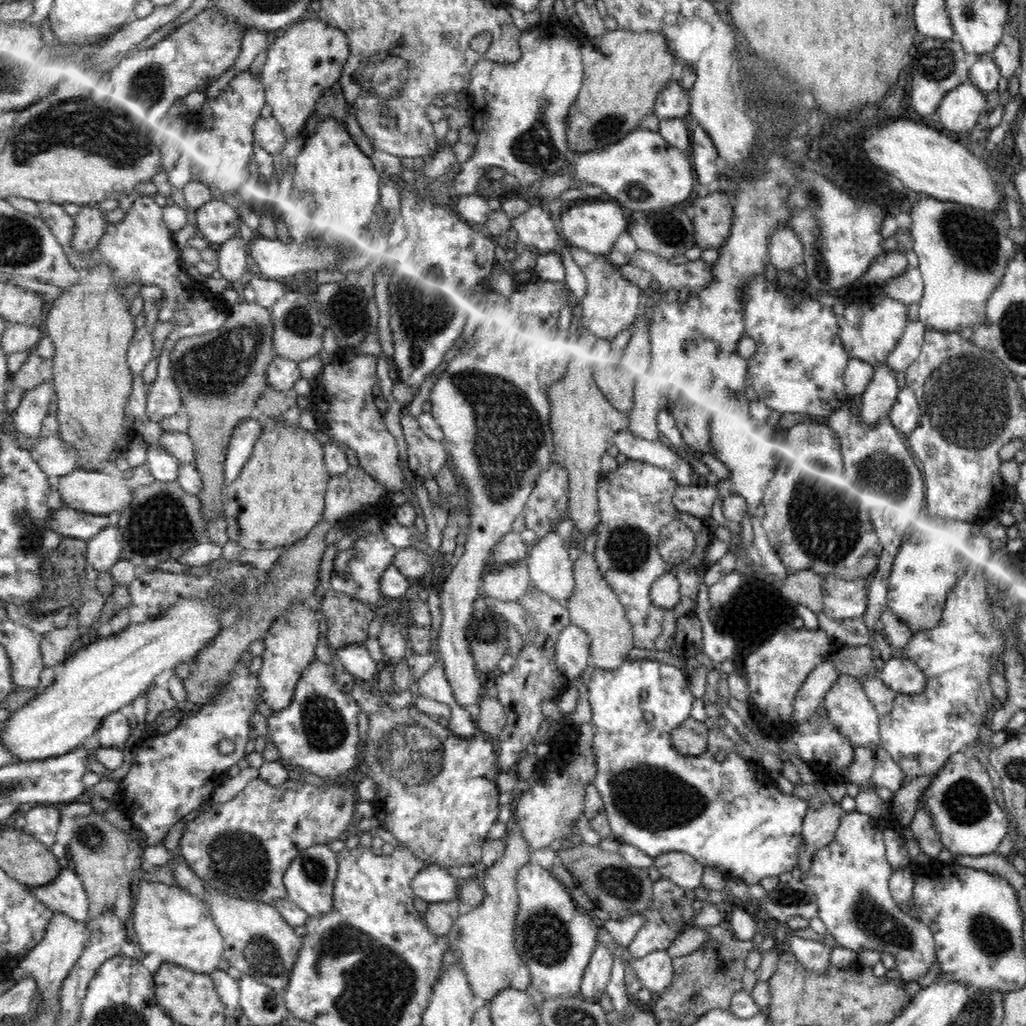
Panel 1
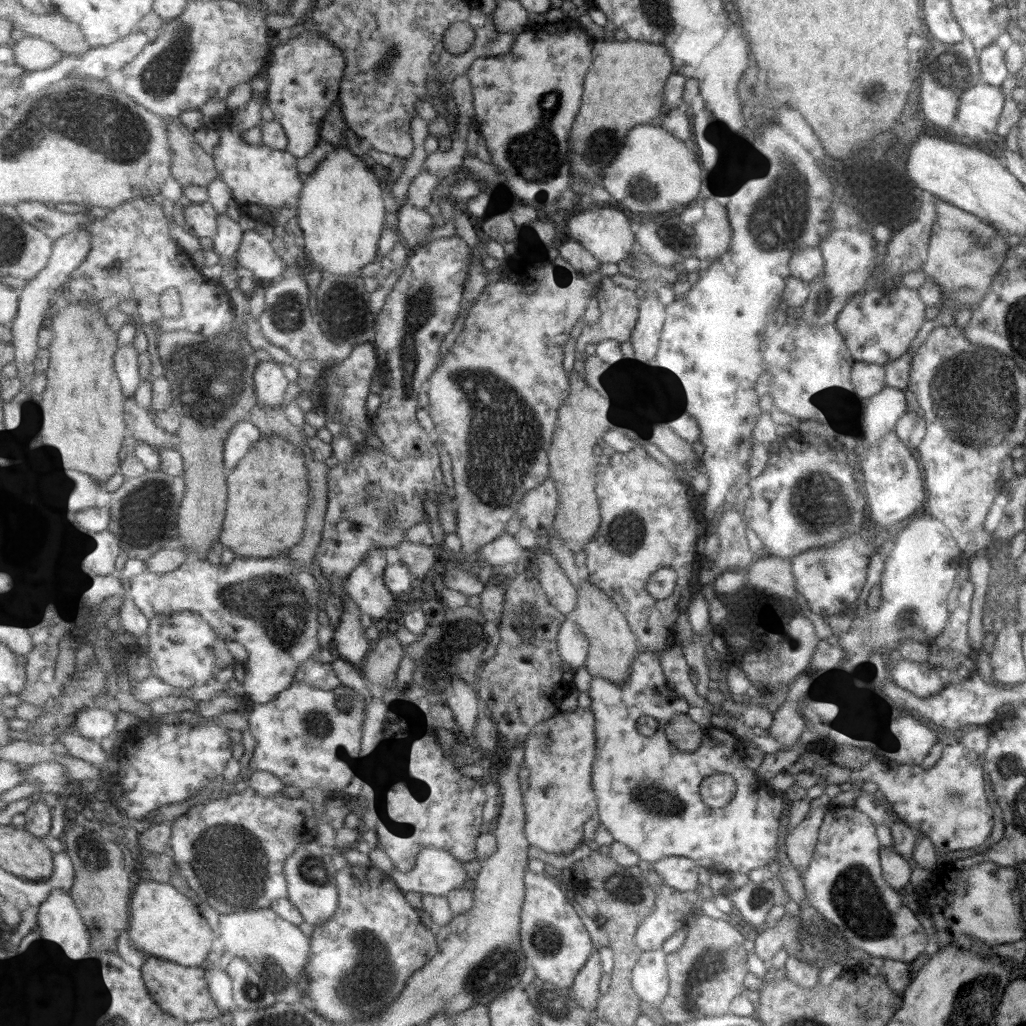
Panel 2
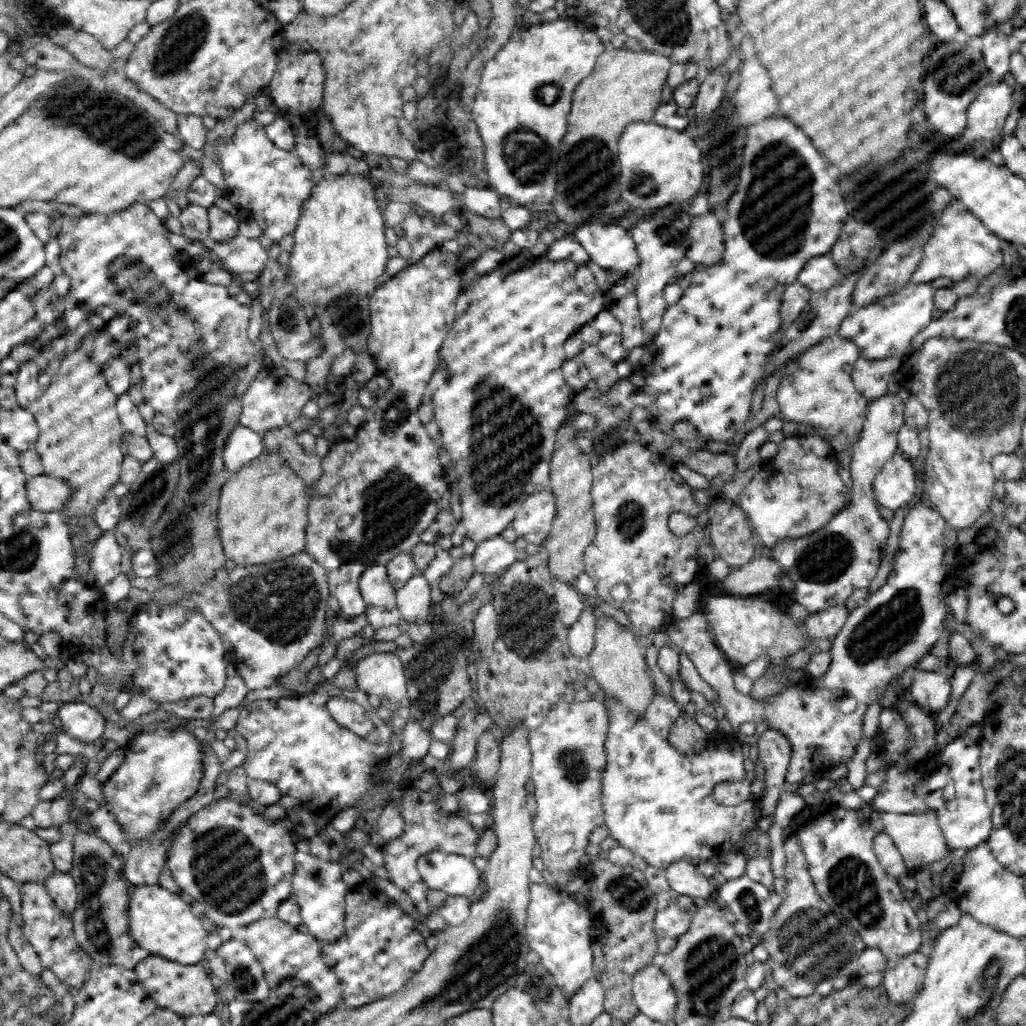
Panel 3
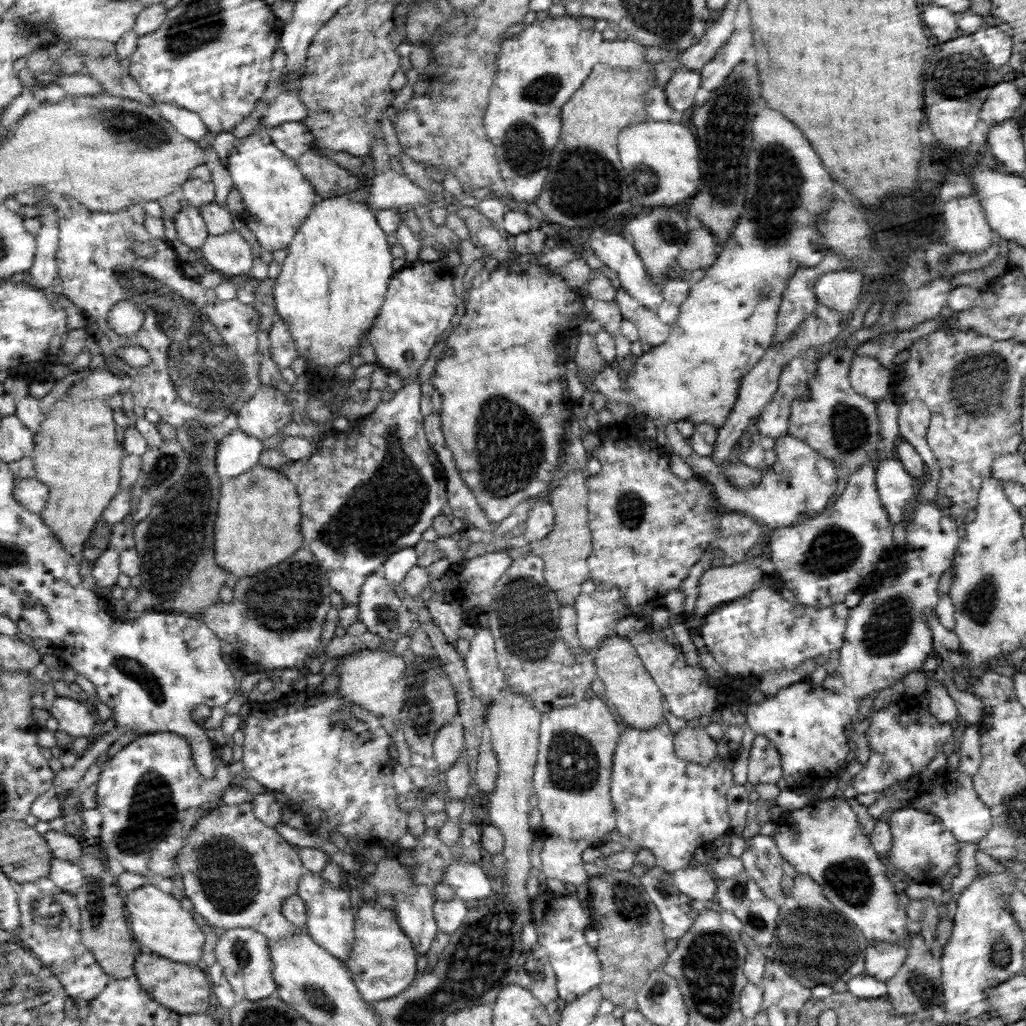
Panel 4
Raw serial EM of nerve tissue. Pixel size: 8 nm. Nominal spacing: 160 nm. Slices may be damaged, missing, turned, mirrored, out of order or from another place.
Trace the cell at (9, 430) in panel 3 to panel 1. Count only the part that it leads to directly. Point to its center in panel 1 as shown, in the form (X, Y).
(30, 416)

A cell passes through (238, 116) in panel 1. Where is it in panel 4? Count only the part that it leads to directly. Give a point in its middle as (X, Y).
(278, 199)

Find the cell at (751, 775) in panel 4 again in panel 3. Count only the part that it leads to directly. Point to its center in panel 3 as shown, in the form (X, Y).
(773, 750)

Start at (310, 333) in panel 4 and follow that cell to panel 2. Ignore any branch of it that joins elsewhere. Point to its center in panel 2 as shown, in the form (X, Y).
(342, 214)

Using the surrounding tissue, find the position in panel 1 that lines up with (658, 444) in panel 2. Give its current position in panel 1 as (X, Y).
(664, 447)

